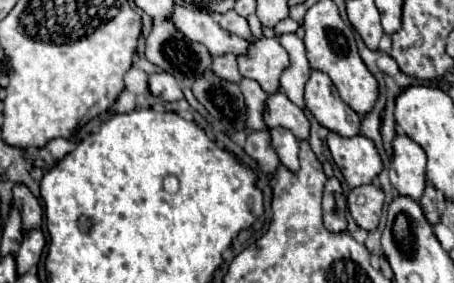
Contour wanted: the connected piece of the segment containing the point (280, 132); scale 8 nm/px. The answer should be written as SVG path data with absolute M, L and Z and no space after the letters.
M284 127L272 129L272 145L280 157L280 163L296 173L300 169L300 161L298 161L298 151L300 151L300 141L294 137L292 131L286 131Z

